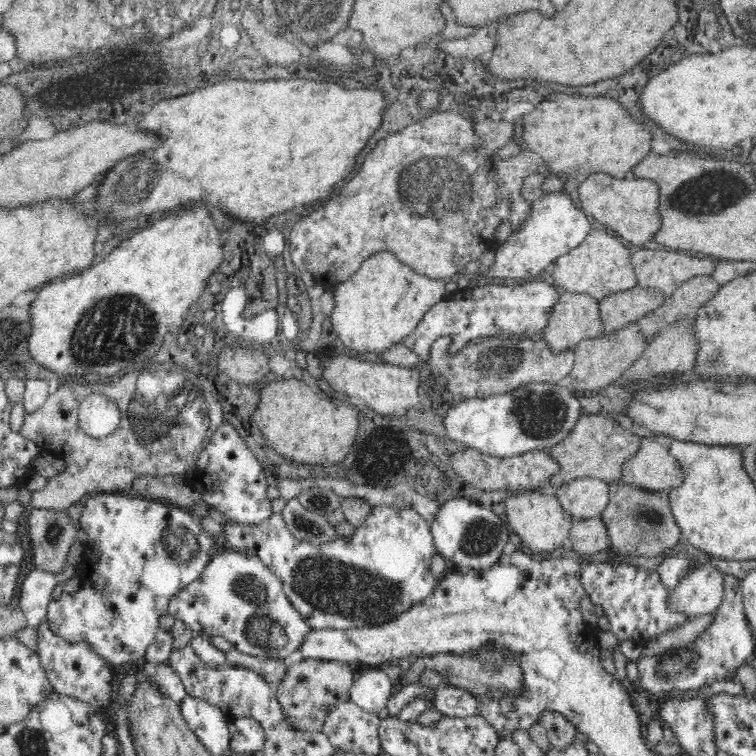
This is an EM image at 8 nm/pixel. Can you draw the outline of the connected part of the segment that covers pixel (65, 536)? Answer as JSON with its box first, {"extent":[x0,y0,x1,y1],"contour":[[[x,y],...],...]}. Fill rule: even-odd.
{"extent":[26,507,78,573],"contour":[[[32,507],[26,516],[28,516],[28,532],[32,539],[34,568],[57,573],[69,571],[64,562],[70,547],[76,541],[78,524],[70,518],[65,508]]]}

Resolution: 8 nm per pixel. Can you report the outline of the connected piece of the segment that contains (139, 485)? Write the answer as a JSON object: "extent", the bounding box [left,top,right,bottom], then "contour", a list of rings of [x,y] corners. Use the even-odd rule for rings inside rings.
{"extent":[130,473,218,510],"contour":[[[140,473],[133,481],[130,488],[134,492],[142,493],[152,500],[168,499],[181,508],[191,510],[198,504],[208,506],[209,510],[218,510],[214,505],[206,503],[202,493],[190,483],[187,475],[153,475]]]}

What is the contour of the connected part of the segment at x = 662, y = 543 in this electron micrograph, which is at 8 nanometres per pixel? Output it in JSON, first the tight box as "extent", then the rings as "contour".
{"extent":[601,483,682,557],"contour":[[[613,483],[610,492],[609,506],[601,514],[610,539],[610,550],[621,553],[624,557],[630,554],[661,554],[665,549],[674,548],[682,540],[681,529],[677,526],[671,512],[671,503],[667,491],[652,491],[635,487],[630,483]]]}

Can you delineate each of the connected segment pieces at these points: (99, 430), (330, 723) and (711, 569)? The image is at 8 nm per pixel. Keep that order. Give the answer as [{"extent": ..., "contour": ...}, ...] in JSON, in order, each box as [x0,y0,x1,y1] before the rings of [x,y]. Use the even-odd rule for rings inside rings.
[{"extent":[79,392,122,437],"contour":[[[105,392],[90,393],[80,404],[79,419],[86,433],[95,437],[105,436],[121,426],[122,411]]]},{"extent":[320,697,379,755],"contour":[[[350,697],[323,708],[320,730],[329,738],[337,754],[376,755],[379,741],[378,713],[356,704]]]},{"extent":[672,564,727,616],"contour":[[[700,564],[678,586],[672,597],[678,609],[686,609],[692,616],[716,613],[727,596],[727,576],[712,564]]]}]

